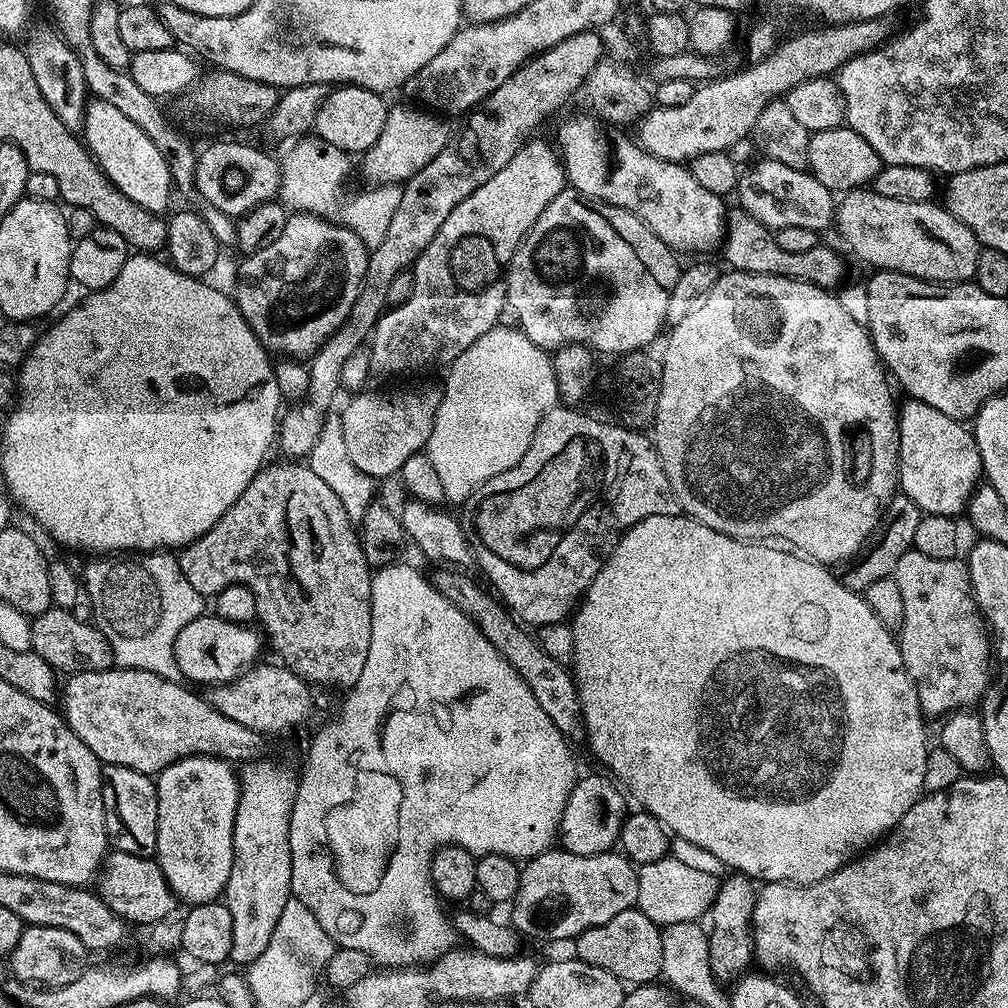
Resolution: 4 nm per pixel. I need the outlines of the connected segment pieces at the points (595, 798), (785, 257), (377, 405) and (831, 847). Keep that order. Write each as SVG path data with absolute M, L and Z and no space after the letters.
M581 775L570 790L570 798L566 798L566 810L562 810L558 833L558 844L563 851L589 856L611 852L617 847L626 815L626 796L607 775L604 776Z
M737 210L728 217L722 253L724 252L725 262L729 264L727 267L737 272L753 272L763 276L788 276L791 280L804 280L806 283L814 285L815 288L832 290L835 289L832 287L840 280L840 256L834 249L827 248L826 244L818 243L814 246L814 250L805 250L802 254L789 254L786 250L782 250L782 246L778 246L773 229L754 219L750 213Z
M432 386L392 392L368 391L361 391L349 399L351 402L340 414L339 421L350 462L372 479L382 480L397 475L406 459L417 455L427 445L442 394Z
M687 514L651 516L642 522L638 522L621 536L607 560L598 570L598 574L592 580L592 585L584 593L570 620L570 627L573 632L570 672L574 677L576 693L580 699L580 714L584 717L586 741L588 740L589 746L592 747L593 754L609 768L607 771L623 785L627 795L631 799L633 796L640 803L637 805L643 811L650 813L654 818L658 818L673 837L686 839L686 841L692 842L696 846L710 851L711 854L718 858L718 861L723 864L725 869L746 876L753 882L767 882L770 884L787 882L803 886L813 884L830 874L834 874L841 866L857 859L865 849L875 845L877 841L887 836L895 828L897 822L906 814L906 810L913 808L924 792L926 758L930 751L928 736L924 733L926 717L920 710L916 688L904 669L897 637L894 635L893 629L882 626L882 622L878 622L878 614L874 614L874 610L870 610L870 606L865 602L861 593L851 592L845 586L843 579L836 577L835 580L828 572L831 571L825 565L817 564L816 561L809 560L795 551L785 550L780 546L769 546L764 542L749 542L743 538L727 536L718 530L710 530L710 526L693 520Z

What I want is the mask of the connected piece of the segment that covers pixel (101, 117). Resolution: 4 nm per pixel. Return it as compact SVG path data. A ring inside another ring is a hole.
M89 99L84 110L82 140L100 171L119 192L126 194L126 198L138 202L151 212L168 212L168 199L174 193L172 169L158 146L154 146L152 139L138 126L134 126L134 122L126 118L126 114L121 114L115 106L110 106L110 102Z

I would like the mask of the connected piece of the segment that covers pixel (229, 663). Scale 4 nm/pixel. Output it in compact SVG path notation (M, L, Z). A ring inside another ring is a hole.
M205 614L190 622L190 626L184 626L178 638L174 638L172 657L178 662L181 677L185 681L193 680L188 681L193 685L228 684L261 659L260 640L262 644L261 633L255 627L231 624L215 614Z

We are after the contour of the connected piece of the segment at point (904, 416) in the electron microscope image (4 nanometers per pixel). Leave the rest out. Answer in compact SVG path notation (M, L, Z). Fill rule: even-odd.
M905 399L904 405L899 405L898 419L900 422L900 478L898 488L903 495L909 496L921 510L930 516L959 517L968 507L968 499L977 484L982 480L980 455L976 445L976 437L968 432L963 423L952 420L946 414L926 406L921 400Z

